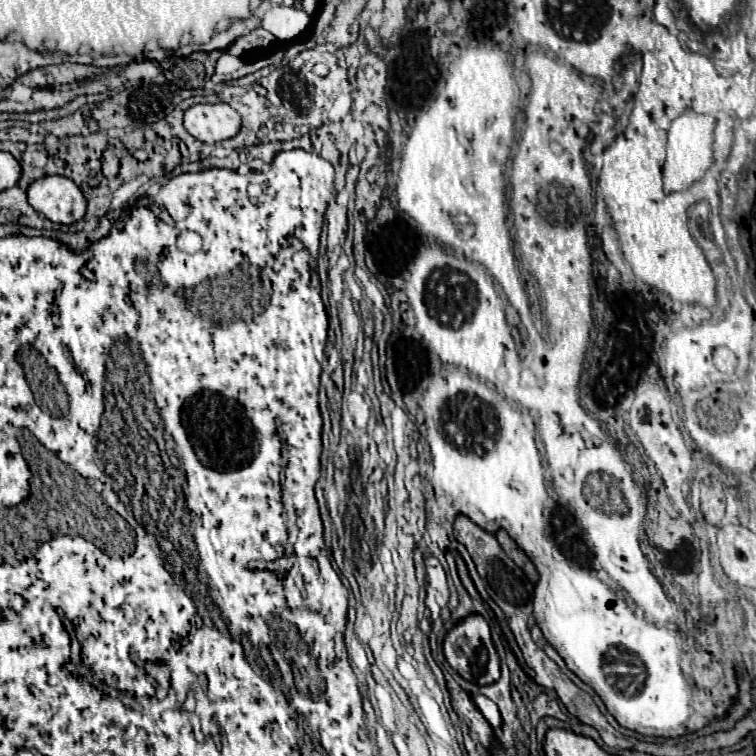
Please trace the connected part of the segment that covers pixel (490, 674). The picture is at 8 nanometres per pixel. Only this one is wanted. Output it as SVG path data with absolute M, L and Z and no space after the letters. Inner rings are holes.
M468 614L466 618L462 618L444 638L444 656L448 660L448 664L468 682L474 682L478 686L486 686L492 684L500 678L500 658L496 654L496 648L492 644L490 638L490 628L488 622L478 614Z

